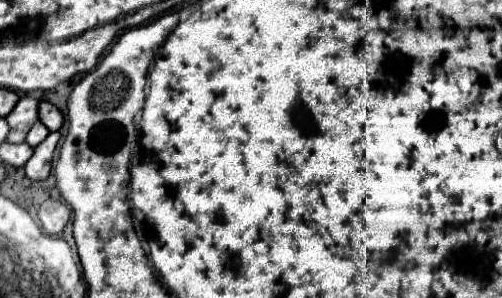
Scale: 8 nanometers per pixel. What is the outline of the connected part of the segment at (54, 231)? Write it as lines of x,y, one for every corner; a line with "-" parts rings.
48,199
48,201
44,201
40,205
38,217
40,217
42,227
44,227
44,231
48,235
58,235
66,227
66,223
70,219
70,209
60,201

